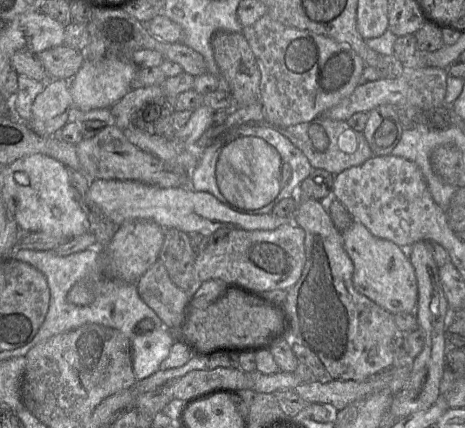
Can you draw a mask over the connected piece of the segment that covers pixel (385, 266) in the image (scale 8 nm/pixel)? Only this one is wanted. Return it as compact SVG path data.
M358 222L342 232L344 248L351 258L354 288L391 314L413 313L417 308L418 284L414 267L404 249L381 239Z

